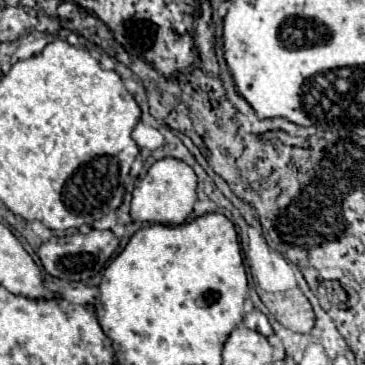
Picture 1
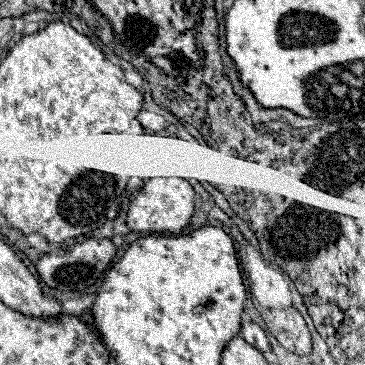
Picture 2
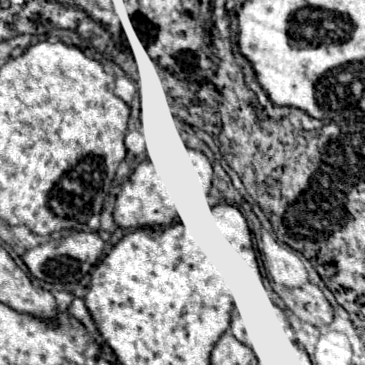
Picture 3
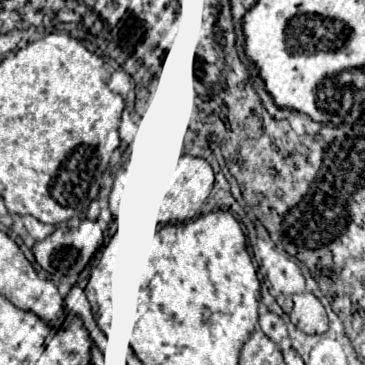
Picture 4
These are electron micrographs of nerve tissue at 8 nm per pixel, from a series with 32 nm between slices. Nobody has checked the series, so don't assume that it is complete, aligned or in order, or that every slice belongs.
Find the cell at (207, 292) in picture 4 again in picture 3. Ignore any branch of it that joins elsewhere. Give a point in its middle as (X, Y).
(162, 300)

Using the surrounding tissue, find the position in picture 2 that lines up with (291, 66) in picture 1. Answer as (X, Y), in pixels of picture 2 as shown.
(292, 62)

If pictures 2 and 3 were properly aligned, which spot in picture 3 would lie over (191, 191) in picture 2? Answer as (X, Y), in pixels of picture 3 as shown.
(208, 170)

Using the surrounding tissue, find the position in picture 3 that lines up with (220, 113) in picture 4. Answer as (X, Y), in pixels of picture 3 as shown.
(211, 103)

